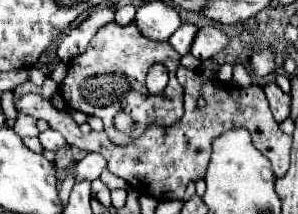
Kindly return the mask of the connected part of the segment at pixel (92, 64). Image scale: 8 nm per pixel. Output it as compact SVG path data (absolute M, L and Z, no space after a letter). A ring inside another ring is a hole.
M108 23L102 27L86 51L78 57L74 57L68 65L68 75L60 85L62 97L68 107L82 111L86 115L96 115L104 121L106 133L114 131L112 117L118 111L128 111L134 121L138 123L140 135L146 131L146 127L164 127L174 125L182 117L182 87L176 81L176 69L180 65L180 55L168 45L168 43L156 43L140 35L138 27L134 23L120 27L118 23ZM154 63L164 63L168 67L168 73L172 77L172 85L166 87L162 97L148 97L144 79Z

